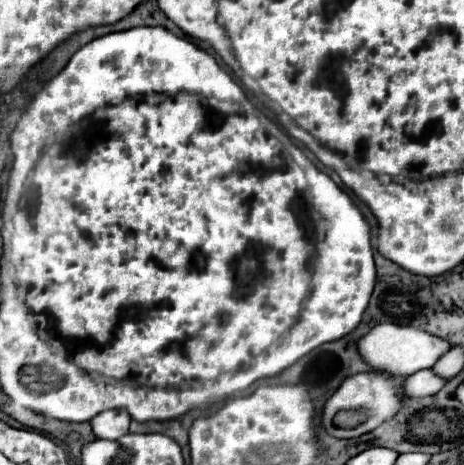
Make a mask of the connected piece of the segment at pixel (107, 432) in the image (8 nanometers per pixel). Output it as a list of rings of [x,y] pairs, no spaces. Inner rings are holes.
[[[107,410],[91,420],[93,434],[105,440],[117,440],[129,432],[129,414],[125,410]]]

